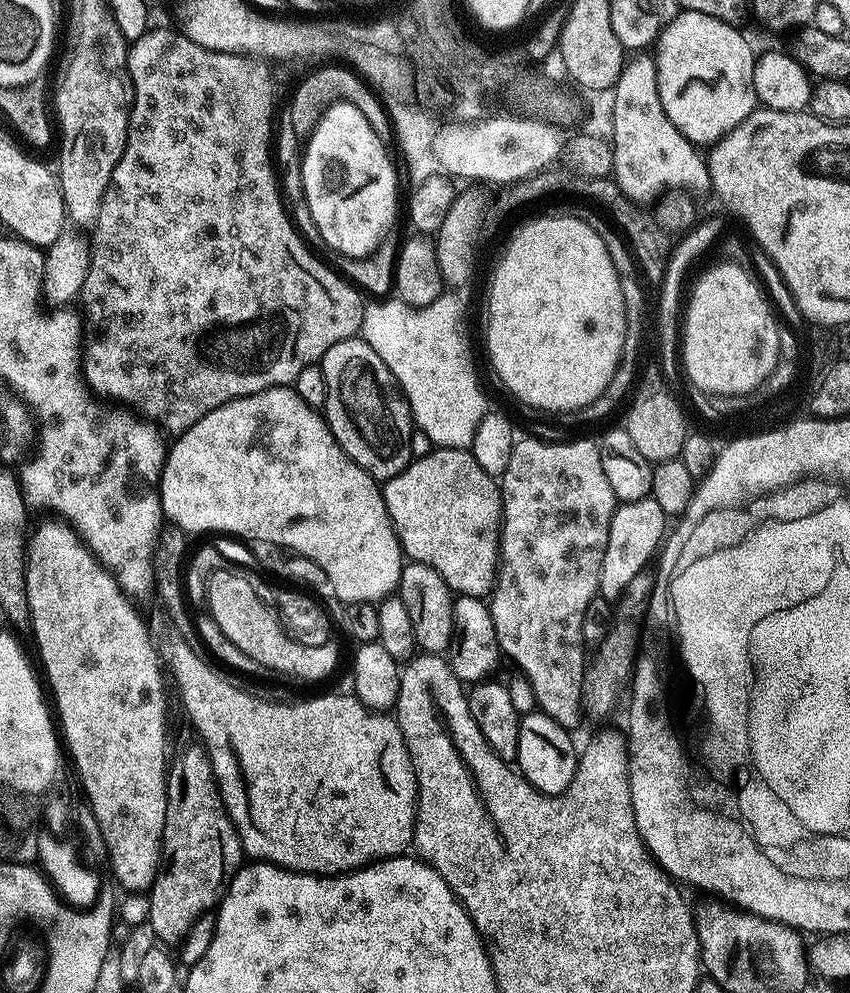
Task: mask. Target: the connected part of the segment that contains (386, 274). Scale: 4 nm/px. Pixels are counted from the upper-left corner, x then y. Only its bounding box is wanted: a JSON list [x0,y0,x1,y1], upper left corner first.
[274,110,398,298]

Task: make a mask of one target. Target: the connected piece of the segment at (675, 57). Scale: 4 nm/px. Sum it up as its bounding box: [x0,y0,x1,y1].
[654,10,758,146]

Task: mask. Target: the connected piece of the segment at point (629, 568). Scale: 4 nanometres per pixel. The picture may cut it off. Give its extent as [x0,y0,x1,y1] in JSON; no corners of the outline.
[599,498,666,602]

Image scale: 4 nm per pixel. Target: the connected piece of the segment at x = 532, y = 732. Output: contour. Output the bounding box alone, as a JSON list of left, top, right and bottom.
[514,711,578,796]

